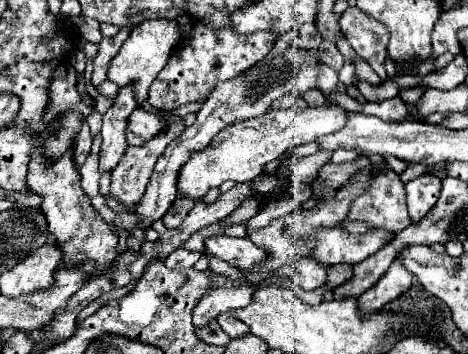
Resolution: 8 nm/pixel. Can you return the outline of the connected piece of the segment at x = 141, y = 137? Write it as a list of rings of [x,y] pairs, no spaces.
[[[142,107],[132,111],[132,117],[128,119],[128,145],[142,147],[152,137],[160,135],[166,129],[166,121],[162,121],[158,115],[146,113]]]

